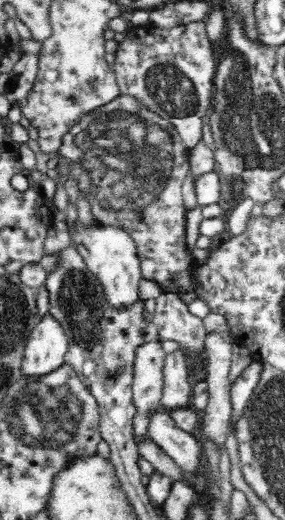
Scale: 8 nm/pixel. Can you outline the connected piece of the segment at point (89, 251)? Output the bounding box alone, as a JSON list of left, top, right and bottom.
[66,219,143,305]

